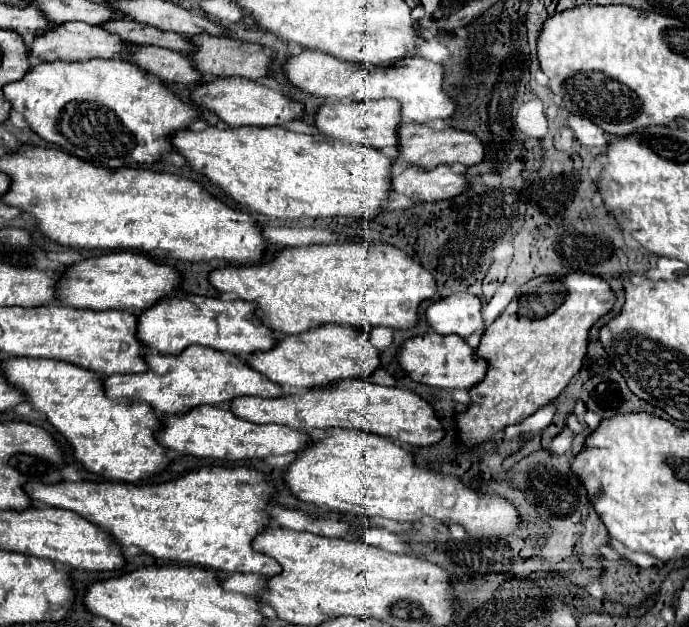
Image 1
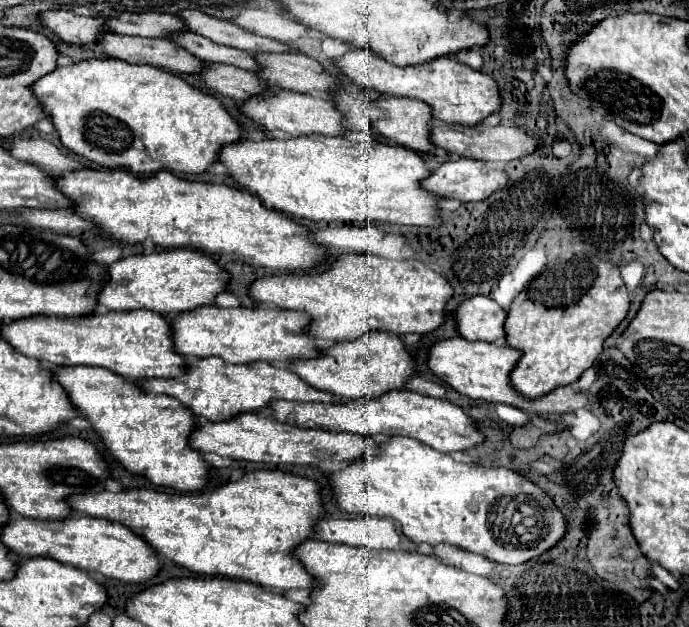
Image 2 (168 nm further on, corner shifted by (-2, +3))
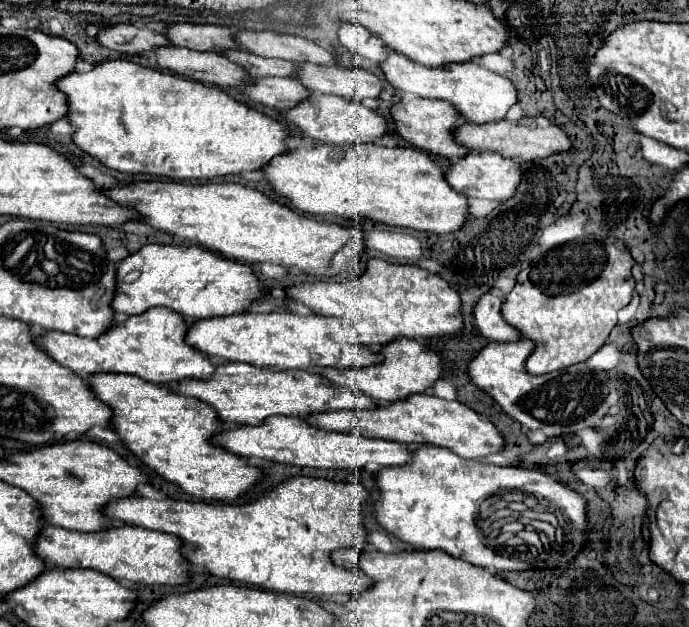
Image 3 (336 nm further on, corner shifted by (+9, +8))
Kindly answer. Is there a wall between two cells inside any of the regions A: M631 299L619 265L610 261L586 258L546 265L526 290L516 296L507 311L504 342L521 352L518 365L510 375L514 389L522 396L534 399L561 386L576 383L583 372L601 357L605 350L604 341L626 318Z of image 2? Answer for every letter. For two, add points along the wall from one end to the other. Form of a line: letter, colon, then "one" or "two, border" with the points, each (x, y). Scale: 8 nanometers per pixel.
A: one

